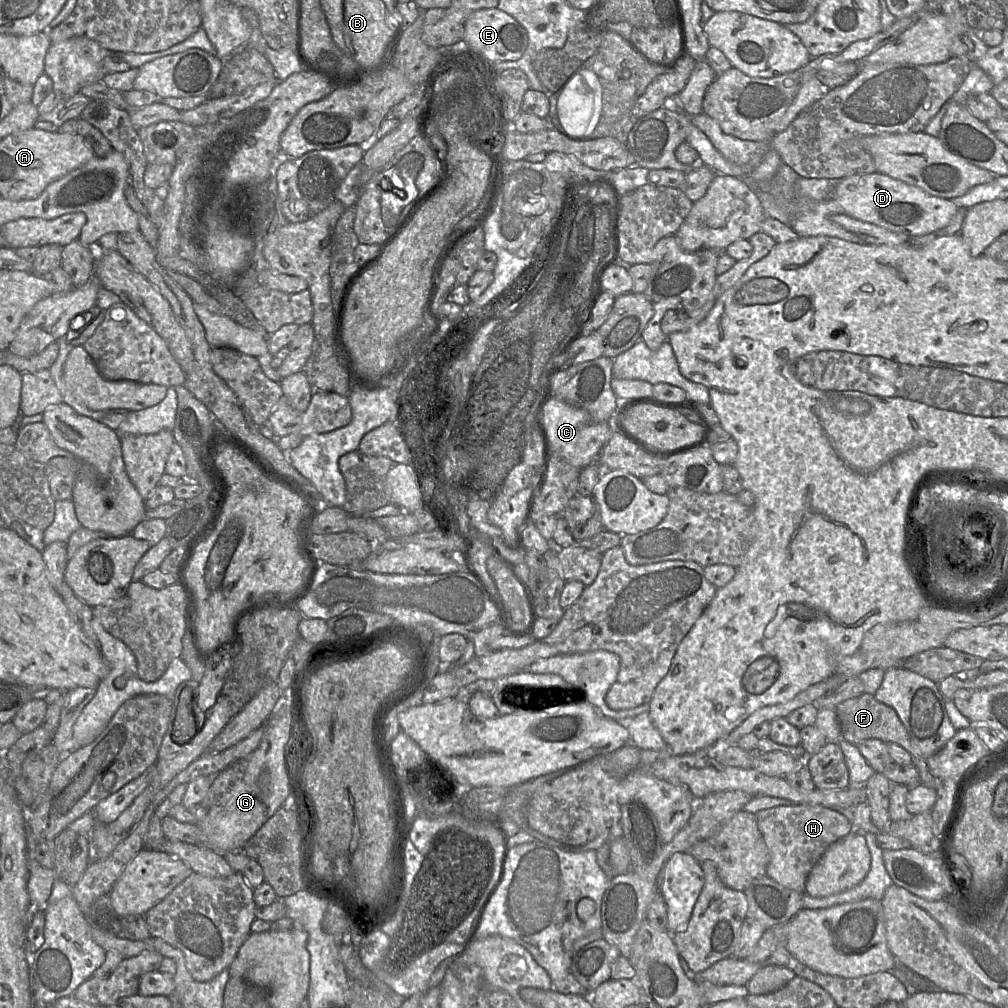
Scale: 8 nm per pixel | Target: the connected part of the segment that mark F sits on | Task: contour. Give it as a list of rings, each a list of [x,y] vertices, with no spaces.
[[[863,693],[860,696],[841,702],[834,709],[841,726],[842,738],[853,745],[857,745],[868,739],[879,739],[884,743],[898,744],[910,753],[912,765],[919,772],[920,783],[925,787],[937,789],[938,779],[930,772],[925,758],[920,755],[916,746],[913,745],[905,727],[893,708],[878,702],[874,695]]]

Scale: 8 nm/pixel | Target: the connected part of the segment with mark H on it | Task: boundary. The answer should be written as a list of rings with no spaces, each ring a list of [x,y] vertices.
[[[816,804],[774,806],[758,811],[755,816],[770,853],[766,876],[788,889],[802,893],[805,893],[811,869],[826,849],[854,831],[854,826],[842,813]]]

